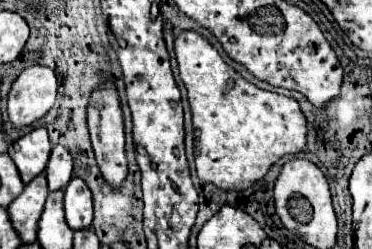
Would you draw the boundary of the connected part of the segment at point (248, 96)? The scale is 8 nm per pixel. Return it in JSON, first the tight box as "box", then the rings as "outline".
{"box":[175,31,307,191],"outline":[[[181,31],[175,37],[175,57],[179,75],[187,87],[193,127],[197,129],[195,167],[201,181],[225,191],[245,189],[259,181],[279,157],[305,147],[307,123],[293,97],[263,91],[243,79],[195,31]]]}

